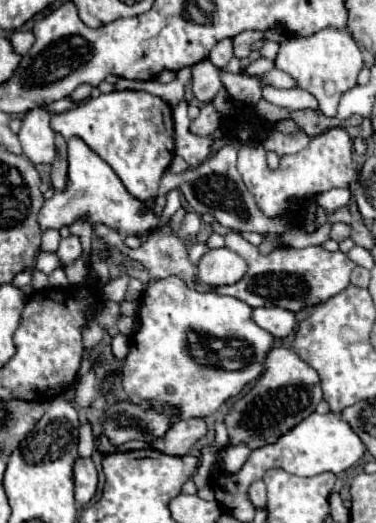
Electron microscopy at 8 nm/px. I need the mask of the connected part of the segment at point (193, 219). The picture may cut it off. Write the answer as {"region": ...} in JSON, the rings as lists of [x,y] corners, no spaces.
{"region":[[[187,211],[183,223],[181,223],[181,229],[177,231],[177,235],[181,239],[185,239],[185,235],[191,235],[191,233],[197,233],[201,227],[201,215],[195,213],[195,211]]]}

